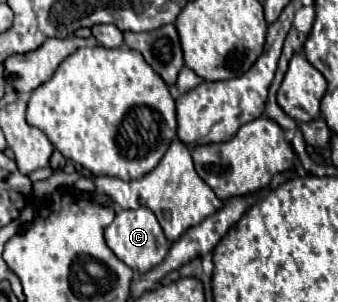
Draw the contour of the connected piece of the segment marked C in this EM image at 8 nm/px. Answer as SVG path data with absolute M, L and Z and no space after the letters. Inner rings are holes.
M147 207L117 211L115 221L105 229L105 241L107 241L107 247L117 255L117 259L121 259L133 271L139 271L139 273L147 273L153 267L161 265L169 251L169 243L163 235L163 229L157 217L153 215L153 211L149 211Z

